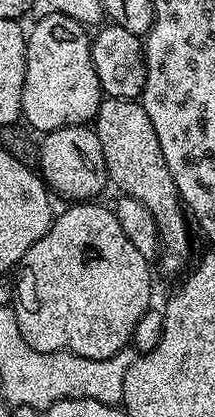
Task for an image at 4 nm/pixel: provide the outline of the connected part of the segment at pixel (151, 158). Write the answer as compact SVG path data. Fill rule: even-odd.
M104 97L99 103L93 129L97 140L101 140L101 152L105 152L105 168L110 185L123 190L119 192L126 197L141 200L141 204L153 212L153 220L157 220L158 265L163 265L167 274L178 275L186 271L192 261L191 234L187 231L189 218L177 192L177 184L173 184L173 176L169 176L169 164L165 164L165 156L161 156L161 144L157 144L153 120L149 120L149 112L145 112L142 101Z

